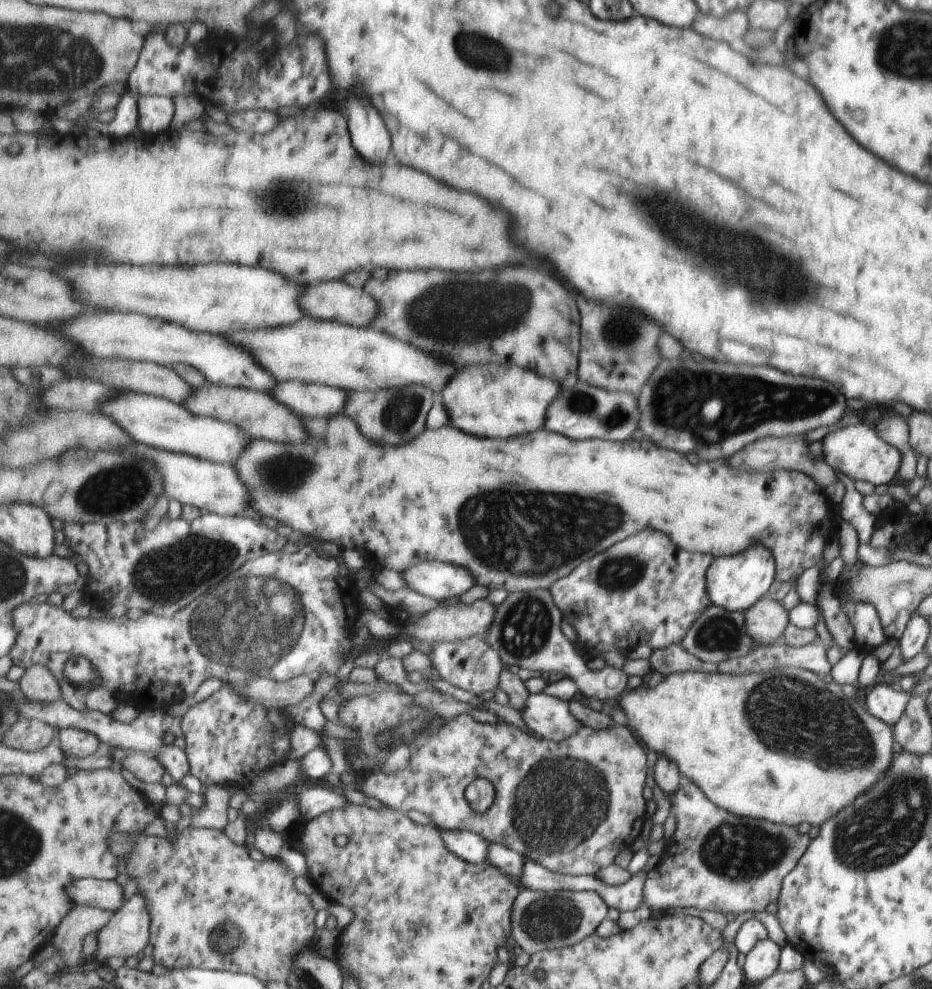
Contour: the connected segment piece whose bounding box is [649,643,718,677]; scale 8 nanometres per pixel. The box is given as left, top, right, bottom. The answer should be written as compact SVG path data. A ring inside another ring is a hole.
M680 643L671 648L654 649L649 659L651 670L659 672L663 677L686 671L717 673L718 665L708 661L700 661L690 652L686 652Z

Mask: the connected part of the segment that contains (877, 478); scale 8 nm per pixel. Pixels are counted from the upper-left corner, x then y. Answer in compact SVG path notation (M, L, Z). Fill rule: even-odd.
M861 421L856 426L844 426L834 432L830 432L821 440L824 444L822 457L832 466L832 469L840 470L848 478L866 480L872 485L890 484L896 479L898 468L902 464L902 452L894 444L890 444L880 436L874 424Z

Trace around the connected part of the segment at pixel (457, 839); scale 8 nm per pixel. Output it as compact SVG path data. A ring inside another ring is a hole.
M444 831L444 840L448 848L456 855L472 864L482 864L489 862L490 840L471 831Z

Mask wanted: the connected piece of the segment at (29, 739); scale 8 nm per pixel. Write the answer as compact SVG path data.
M24 717L11 728L10 734L5 736L5 746L27 752L39 752L52 745L56 728L44 720Z

